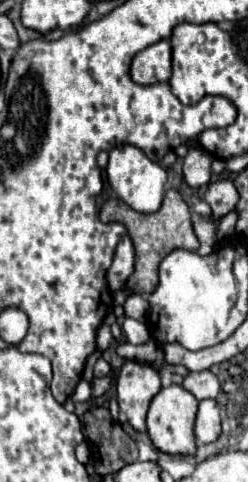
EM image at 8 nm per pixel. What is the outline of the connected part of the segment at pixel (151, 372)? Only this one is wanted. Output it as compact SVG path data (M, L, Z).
M125 362L117 374L119 410L127 414L137 432L145 432L145 416L153 396L161 390L161 378L149 364Z

